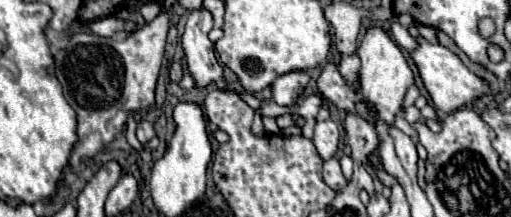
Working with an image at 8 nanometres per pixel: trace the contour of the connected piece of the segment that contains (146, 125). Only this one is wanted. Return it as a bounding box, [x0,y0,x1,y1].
[136,120,156,144]

